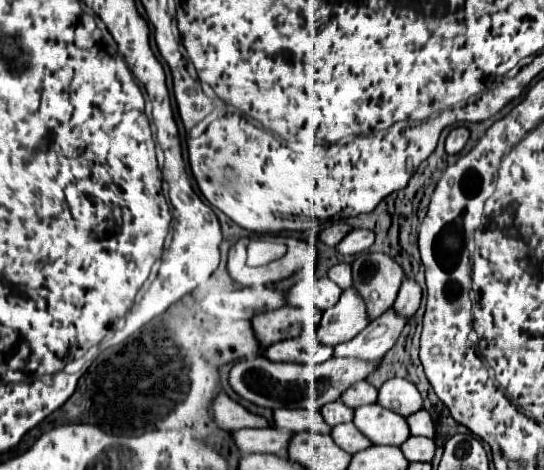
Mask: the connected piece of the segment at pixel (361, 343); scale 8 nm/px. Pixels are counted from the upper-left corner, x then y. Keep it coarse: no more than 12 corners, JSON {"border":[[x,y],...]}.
{"border":[[393,309],[373,319],[333,357],[381,359],[407,319]]}

